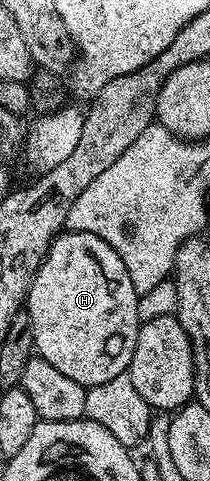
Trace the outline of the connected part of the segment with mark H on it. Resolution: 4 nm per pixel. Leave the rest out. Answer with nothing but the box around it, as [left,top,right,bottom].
[26,230,142,388]

